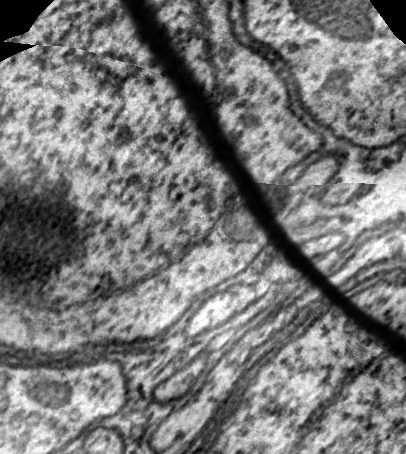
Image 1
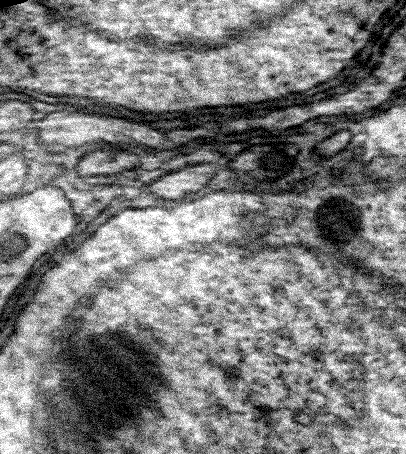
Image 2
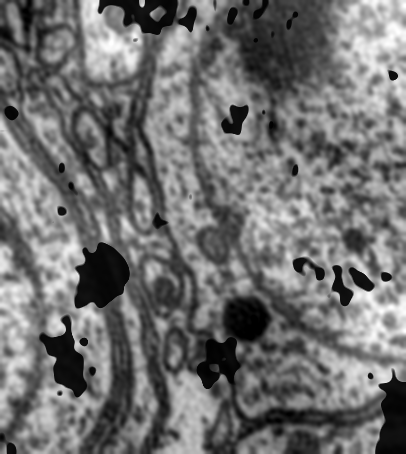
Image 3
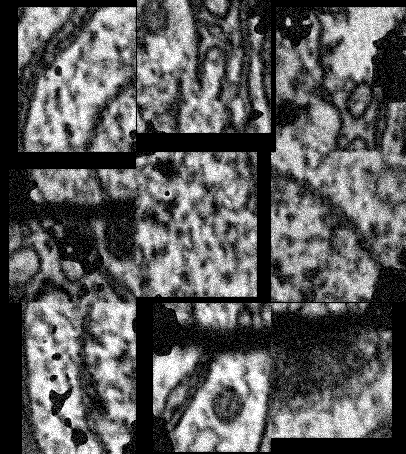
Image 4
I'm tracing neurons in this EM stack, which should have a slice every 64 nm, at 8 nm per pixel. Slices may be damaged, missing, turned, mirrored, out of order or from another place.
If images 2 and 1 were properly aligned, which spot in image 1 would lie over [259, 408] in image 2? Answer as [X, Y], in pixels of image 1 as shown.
[113, 94]

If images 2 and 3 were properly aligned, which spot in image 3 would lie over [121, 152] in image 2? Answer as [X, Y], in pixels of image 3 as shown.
[88, 154]

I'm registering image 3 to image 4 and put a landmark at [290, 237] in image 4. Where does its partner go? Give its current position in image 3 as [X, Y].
[368, 308]

